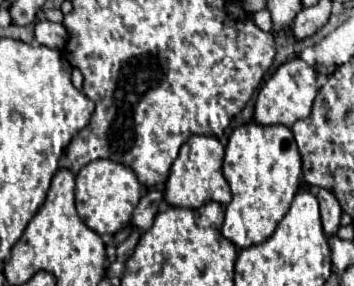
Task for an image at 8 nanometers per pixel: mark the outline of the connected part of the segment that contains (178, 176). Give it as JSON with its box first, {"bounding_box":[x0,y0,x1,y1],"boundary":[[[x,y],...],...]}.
{"bounding_box":[165,136,231,208],"boundary":[[[191,136],[179,150],[177,160],[171,166],[169,180],[165,184],[165,200],[179,208],[199,208],[207,202],[227,206],[231,202],[231,190],[223,178],[223,156],[225,150],[215,136]]]}

